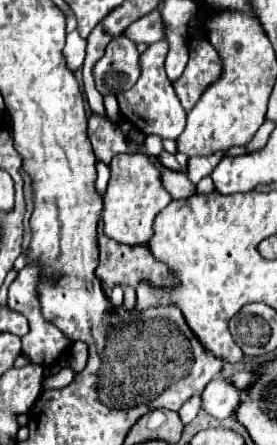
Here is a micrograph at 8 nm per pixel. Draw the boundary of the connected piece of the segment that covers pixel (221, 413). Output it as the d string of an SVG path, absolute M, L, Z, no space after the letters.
M224 377L212 379L202 391L202 401L204 401L202 409L208 411L212 417L226 419L236 413L236 407L242 401L240 395L242 393L234 387L230 379L224 379Z

